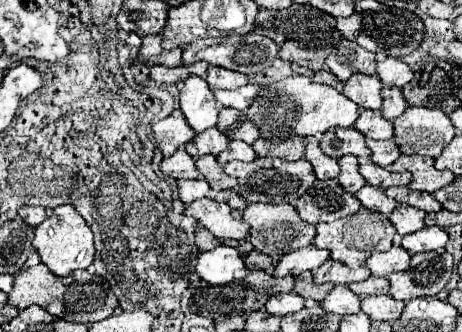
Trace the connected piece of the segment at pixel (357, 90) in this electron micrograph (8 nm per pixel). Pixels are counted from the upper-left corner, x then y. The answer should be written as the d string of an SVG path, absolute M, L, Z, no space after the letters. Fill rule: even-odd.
M353 74L343 88L343 94L351 98L359 108L379 110L381 108L381 80L369 74Z

